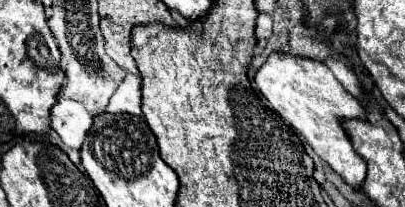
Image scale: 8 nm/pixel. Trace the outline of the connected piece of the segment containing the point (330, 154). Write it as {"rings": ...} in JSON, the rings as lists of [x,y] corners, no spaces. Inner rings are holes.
{"rings":[[[273,52],[257,70],[255,82],[261,94],[269,100],[271,110],[279,114],[295,132],[305,136],[315,154],[321,156],[337,174],[341,174],[347,184],[359,188],[367,166],[365,160],[361,160],[361,156],[353,150],[347,134],[339,126],[339,116],[341,112],[351,112],[351,118],[363,118],[363,106],[339,84],[331,70],[313,58]]]}

